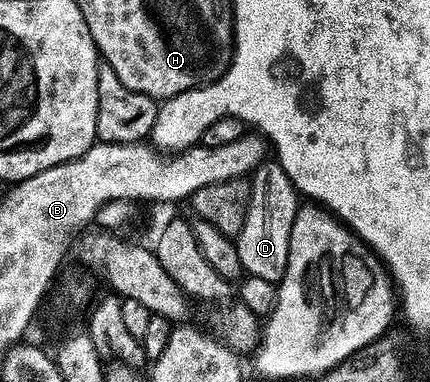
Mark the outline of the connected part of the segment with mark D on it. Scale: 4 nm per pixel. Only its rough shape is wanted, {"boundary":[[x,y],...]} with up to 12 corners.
{"boundary":[[278,162],[256,170],[237,237],[248,277],[278,286],[299,192]]}

